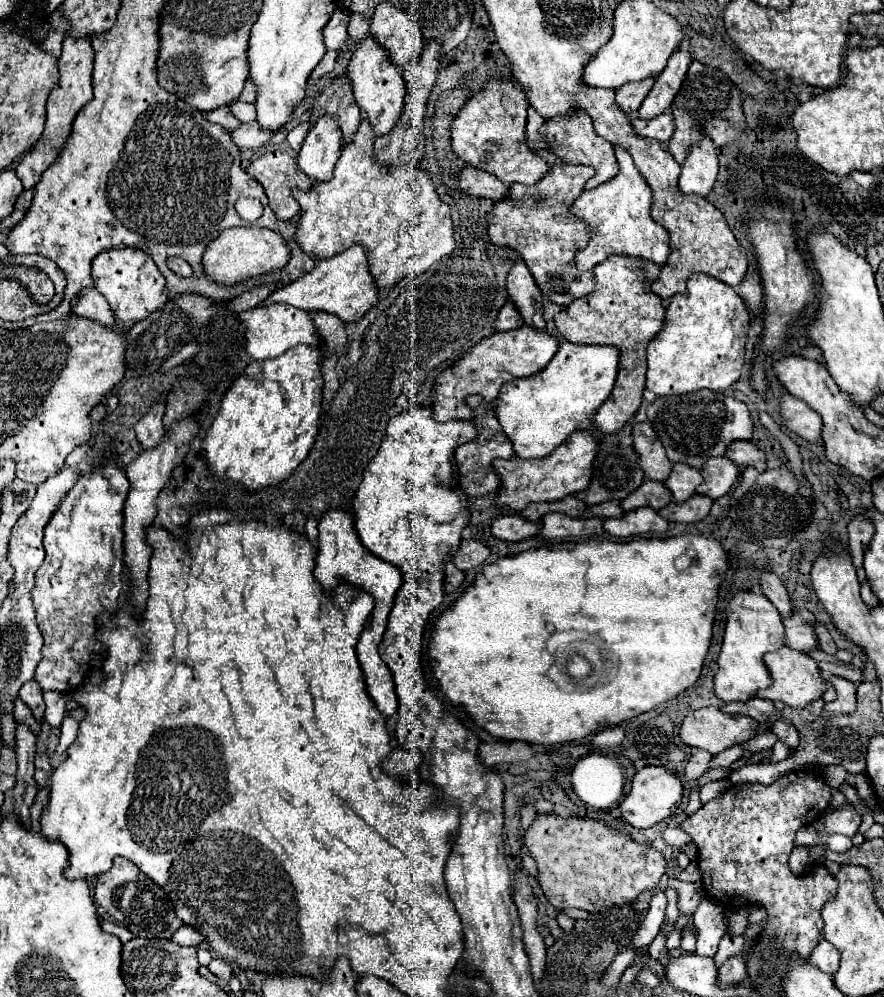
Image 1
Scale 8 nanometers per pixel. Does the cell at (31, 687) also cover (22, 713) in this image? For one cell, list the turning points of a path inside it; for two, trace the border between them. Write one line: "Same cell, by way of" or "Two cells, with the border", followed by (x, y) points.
Two cells, with the border (19, 698), (32, 710), (34, 718), (41, 724)

